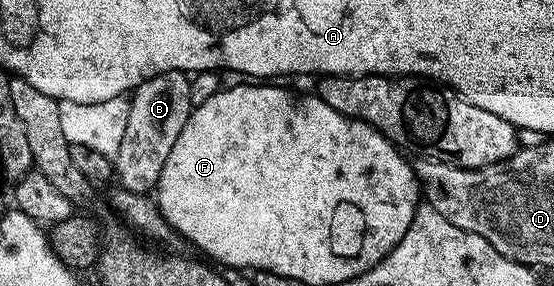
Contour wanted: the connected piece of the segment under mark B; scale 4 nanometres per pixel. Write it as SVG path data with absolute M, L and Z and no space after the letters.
M181 70L158 74L141 83L129 101L124 139L113 158L114 173L122 189L147 194L158 187L161 168L165 168L165 160L169 160L169 152L191 115L191 78Z

